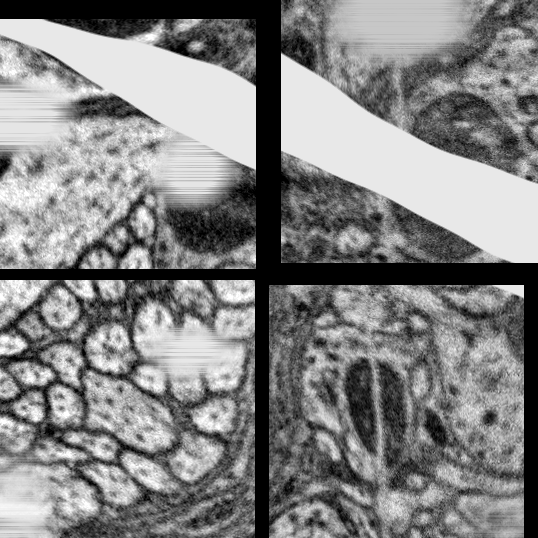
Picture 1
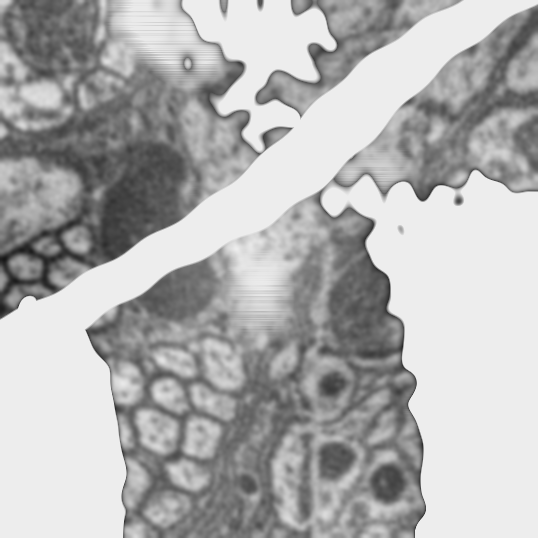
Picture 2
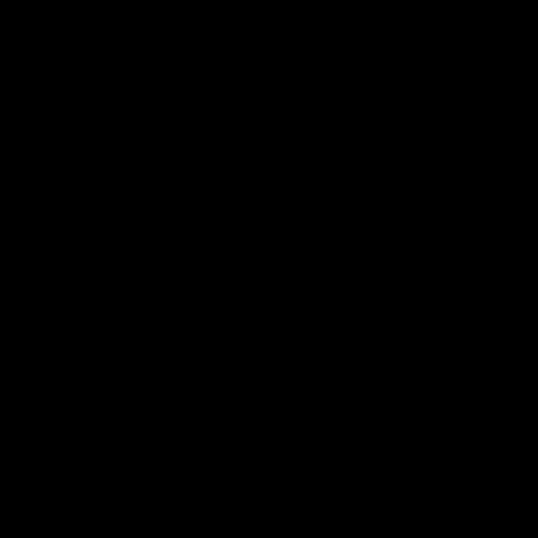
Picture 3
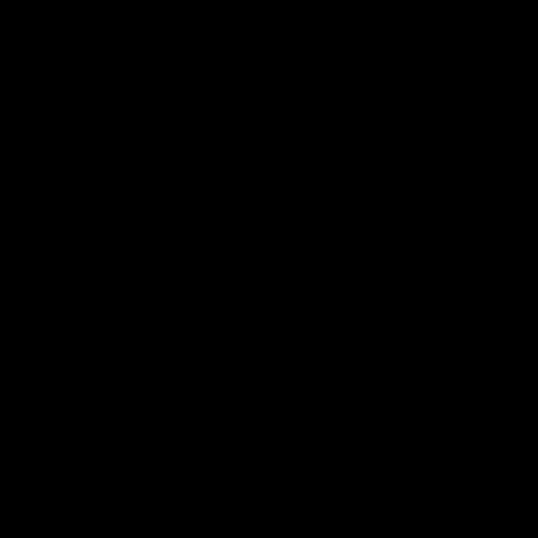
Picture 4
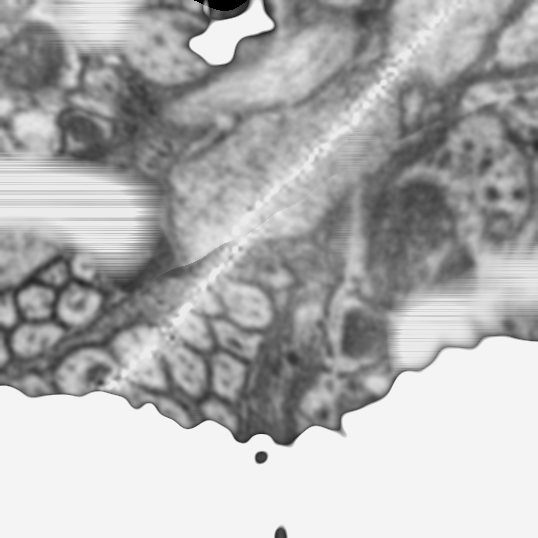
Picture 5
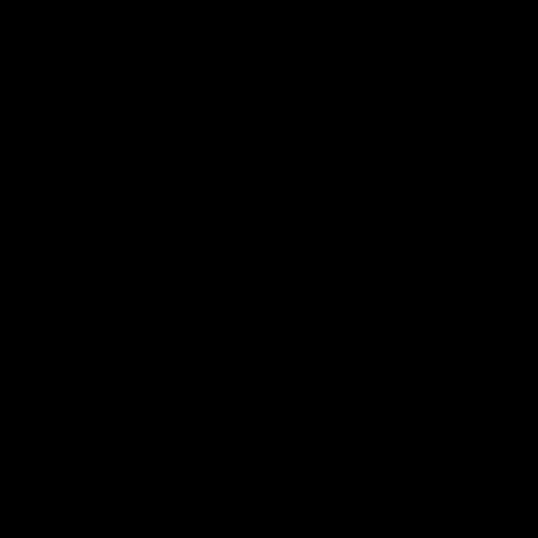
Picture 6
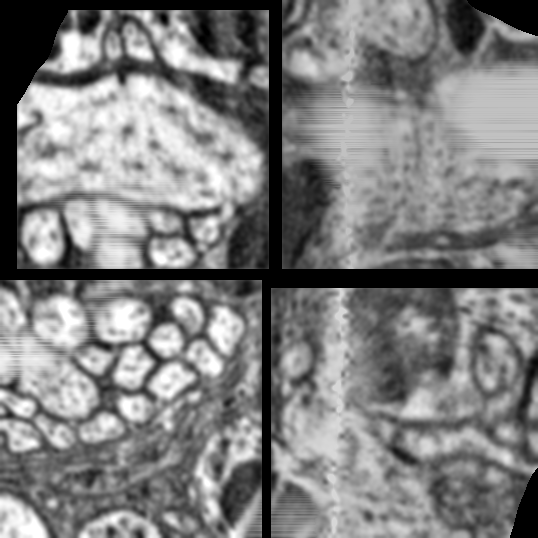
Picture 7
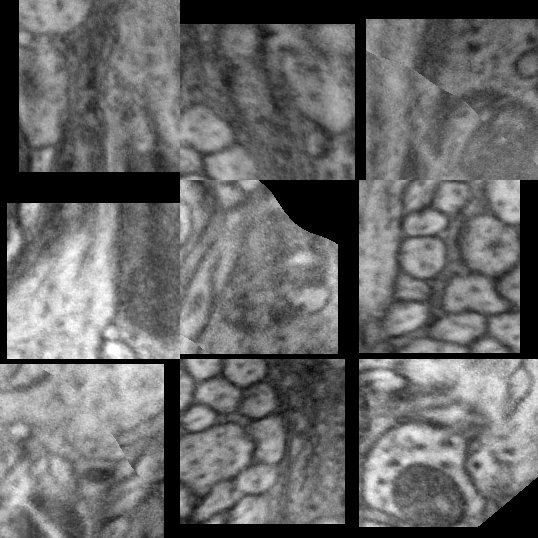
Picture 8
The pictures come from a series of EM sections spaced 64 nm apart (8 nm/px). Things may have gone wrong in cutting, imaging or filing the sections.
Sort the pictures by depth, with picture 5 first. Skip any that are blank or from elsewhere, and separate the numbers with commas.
5, 2, 7, 1, 8

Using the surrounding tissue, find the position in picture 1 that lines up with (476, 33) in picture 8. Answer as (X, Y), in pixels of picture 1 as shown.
(503, 57)

